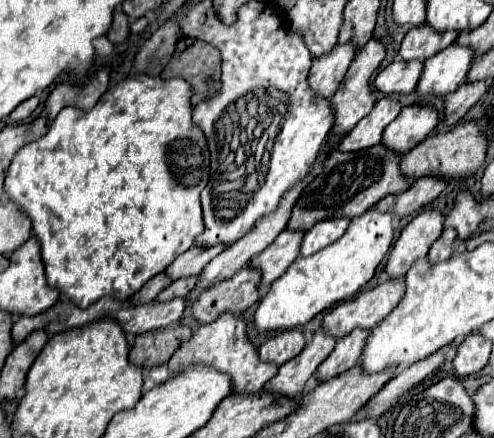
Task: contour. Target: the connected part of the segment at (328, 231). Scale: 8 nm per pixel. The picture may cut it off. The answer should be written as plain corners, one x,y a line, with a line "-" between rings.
329,219
329,221
319,221
317,225
313,225
313,229
309,229
301,241
301,249
299,255
301,257
309,257
313,253
317,253
319,249
327,247
329,243
335,243
347,229
349,219

